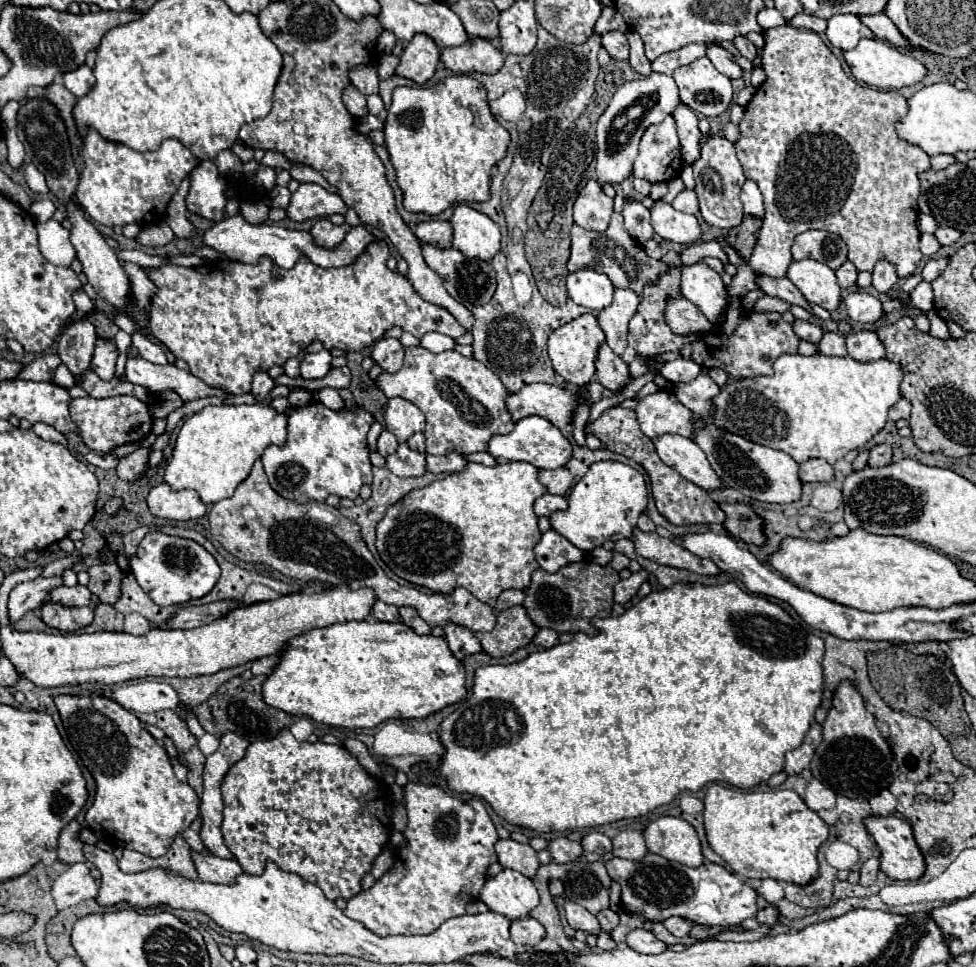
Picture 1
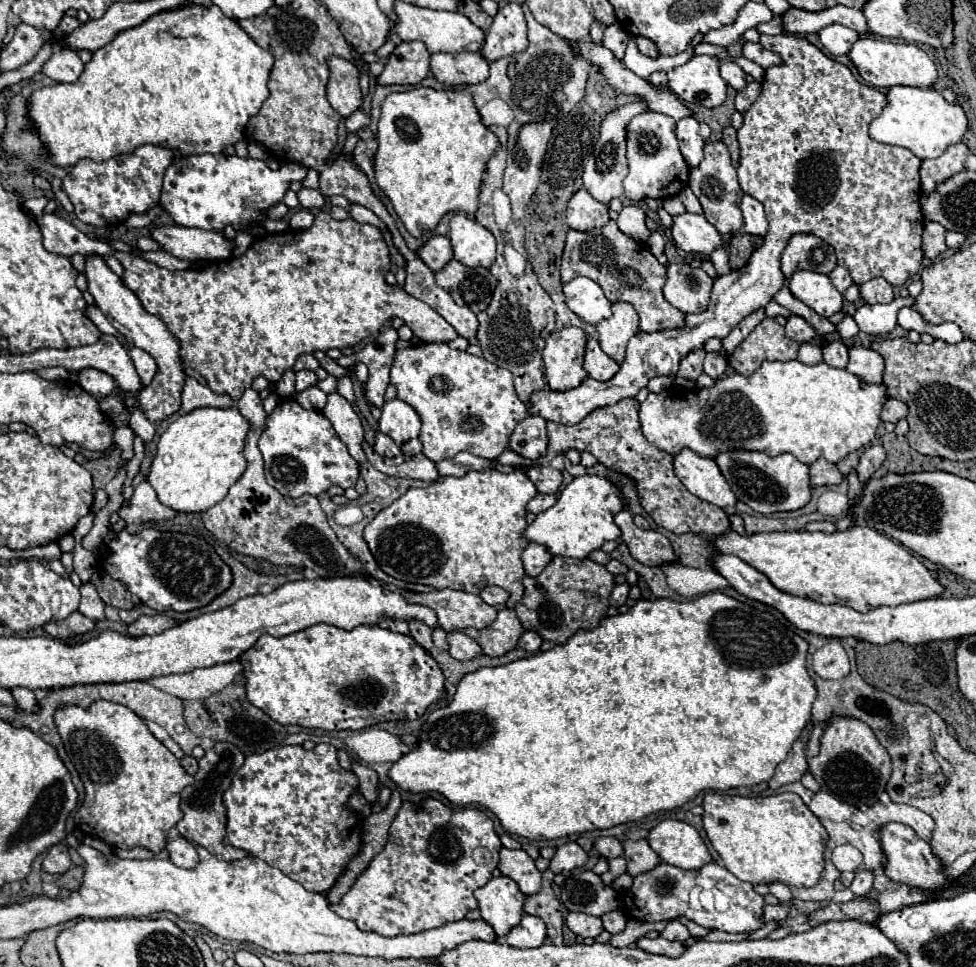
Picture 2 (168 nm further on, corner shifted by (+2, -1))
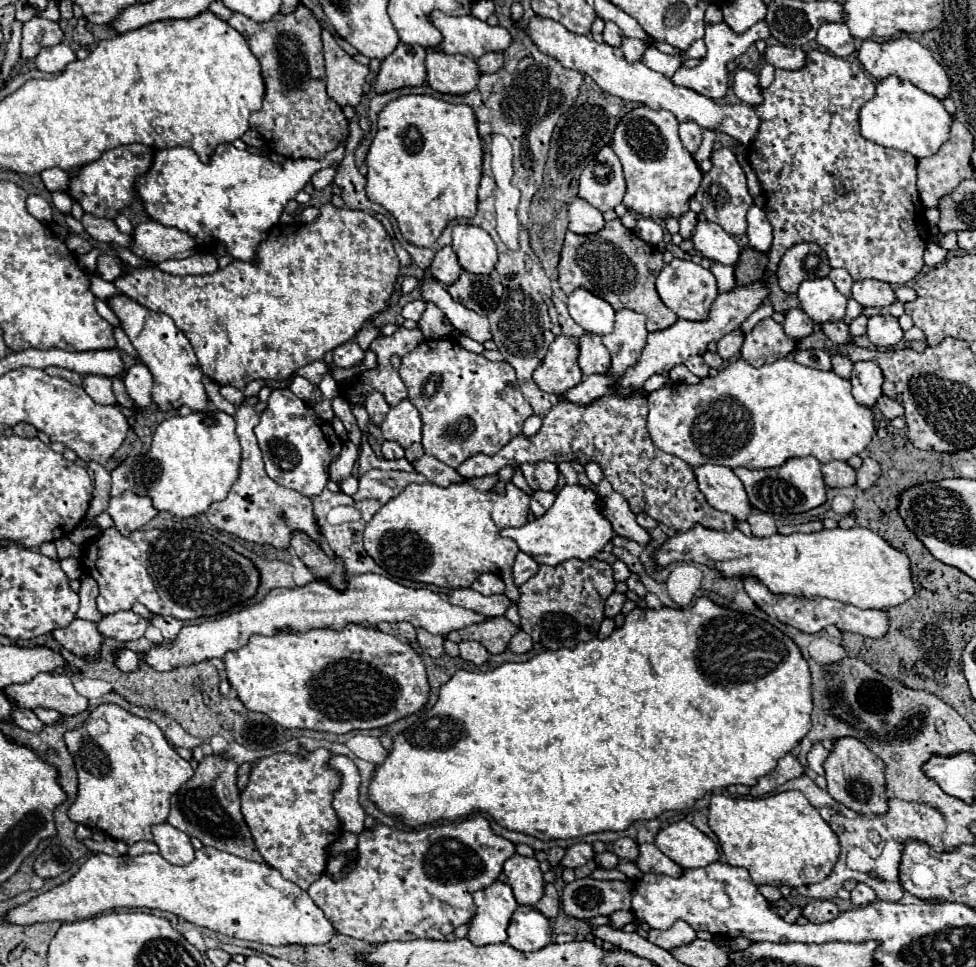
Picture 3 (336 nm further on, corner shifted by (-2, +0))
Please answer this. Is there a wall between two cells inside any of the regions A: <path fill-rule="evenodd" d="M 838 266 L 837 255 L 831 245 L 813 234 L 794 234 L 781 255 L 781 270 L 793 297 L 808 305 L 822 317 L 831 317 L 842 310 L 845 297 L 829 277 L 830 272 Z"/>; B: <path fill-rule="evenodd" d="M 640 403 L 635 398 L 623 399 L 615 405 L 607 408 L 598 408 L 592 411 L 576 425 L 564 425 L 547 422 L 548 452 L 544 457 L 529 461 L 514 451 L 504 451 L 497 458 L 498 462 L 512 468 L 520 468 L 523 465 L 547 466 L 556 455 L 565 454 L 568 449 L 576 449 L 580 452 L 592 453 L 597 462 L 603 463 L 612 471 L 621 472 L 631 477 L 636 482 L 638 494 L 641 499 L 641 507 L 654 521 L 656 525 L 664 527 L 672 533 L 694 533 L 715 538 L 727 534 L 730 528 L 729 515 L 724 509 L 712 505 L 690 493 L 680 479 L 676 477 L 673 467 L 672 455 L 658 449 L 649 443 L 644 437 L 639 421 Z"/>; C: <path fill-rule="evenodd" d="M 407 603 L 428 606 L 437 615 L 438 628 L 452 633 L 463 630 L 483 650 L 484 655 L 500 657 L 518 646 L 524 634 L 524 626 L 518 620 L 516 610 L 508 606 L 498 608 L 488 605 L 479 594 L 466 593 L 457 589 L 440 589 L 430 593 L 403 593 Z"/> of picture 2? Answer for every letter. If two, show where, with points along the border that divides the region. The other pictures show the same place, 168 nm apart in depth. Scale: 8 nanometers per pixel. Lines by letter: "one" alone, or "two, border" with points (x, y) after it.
A: two, border (828, 275), (824, 272), (798, 268), (786, 281)
B: one
C: two, border (499, 608), (495, 618), (488, 626), (479, 629), (473, 627), (462, 629)

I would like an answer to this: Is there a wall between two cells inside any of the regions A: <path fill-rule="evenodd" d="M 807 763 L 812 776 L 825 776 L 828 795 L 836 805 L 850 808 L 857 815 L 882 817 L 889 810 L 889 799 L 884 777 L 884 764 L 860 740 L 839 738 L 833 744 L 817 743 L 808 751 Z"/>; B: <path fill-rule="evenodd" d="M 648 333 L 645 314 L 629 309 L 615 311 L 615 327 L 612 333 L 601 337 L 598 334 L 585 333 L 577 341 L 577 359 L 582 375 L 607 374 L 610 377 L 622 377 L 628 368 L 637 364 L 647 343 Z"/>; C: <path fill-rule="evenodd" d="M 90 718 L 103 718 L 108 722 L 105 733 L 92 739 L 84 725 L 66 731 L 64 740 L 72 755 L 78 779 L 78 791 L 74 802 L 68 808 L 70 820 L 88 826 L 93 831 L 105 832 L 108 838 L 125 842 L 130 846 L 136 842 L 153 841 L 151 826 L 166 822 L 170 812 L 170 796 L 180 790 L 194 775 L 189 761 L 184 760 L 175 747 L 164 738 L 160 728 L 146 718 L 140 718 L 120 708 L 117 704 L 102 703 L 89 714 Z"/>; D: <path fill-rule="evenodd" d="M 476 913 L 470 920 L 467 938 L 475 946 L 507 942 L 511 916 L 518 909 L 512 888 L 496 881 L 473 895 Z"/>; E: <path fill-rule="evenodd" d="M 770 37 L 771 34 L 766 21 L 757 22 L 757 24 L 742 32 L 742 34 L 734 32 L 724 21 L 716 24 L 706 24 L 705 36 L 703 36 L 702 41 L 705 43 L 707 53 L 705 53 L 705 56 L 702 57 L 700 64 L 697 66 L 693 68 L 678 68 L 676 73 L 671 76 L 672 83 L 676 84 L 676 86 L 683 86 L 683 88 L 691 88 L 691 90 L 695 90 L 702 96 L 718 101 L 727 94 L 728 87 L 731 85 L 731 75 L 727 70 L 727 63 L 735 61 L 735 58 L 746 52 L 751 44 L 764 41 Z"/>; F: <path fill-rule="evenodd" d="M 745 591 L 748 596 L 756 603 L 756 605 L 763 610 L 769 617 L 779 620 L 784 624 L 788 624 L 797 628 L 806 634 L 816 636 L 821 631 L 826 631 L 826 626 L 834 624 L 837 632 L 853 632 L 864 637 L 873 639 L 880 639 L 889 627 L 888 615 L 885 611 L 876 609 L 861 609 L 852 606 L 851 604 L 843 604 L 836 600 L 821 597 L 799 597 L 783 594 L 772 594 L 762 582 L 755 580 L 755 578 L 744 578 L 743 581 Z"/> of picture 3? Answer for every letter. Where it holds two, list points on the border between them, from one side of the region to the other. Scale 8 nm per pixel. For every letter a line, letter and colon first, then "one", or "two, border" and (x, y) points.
A: two, border (831, 746), (830, 753), (822, 765), (825, 775)
B: two, border (601, 336), (601, 341), (610, 356), (606, 373)
C: one
D: one
E: one
F: one

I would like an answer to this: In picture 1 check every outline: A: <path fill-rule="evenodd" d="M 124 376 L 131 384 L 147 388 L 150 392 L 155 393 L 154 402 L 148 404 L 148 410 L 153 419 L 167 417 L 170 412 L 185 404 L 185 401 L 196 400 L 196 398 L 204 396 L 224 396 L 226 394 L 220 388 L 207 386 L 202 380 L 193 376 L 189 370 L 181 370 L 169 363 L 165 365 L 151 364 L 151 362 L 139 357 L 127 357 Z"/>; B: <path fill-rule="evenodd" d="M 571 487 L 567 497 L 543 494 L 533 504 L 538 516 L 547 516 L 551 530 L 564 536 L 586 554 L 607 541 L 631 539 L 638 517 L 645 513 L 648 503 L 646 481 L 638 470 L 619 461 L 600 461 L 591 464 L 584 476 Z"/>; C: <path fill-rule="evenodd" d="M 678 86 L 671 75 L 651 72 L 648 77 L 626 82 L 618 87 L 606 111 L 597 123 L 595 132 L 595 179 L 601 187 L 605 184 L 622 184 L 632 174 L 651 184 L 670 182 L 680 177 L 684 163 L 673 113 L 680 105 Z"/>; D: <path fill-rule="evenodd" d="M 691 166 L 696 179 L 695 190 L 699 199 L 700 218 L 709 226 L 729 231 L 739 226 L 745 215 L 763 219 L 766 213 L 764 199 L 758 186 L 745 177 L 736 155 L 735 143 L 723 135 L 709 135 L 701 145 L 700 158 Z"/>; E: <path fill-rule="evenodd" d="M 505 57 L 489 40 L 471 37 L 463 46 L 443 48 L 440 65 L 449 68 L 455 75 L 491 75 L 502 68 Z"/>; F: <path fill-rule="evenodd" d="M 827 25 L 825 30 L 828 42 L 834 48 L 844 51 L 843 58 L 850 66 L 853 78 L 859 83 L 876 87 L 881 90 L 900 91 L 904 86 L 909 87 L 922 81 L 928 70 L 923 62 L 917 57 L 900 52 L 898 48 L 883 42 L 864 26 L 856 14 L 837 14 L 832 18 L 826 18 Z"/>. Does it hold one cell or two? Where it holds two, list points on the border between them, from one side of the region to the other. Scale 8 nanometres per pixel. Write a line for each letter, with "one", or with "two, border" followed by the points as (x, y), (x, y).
A: two, border (155, 393), (162, 389), (172, 389), (184, 401)
B: two, border (566, 497), (567, 506), (564, 509), (556, 509), (549, 517)
C: two, border (672, 115), (652, 123), (642, 133), (632, 173)
D: two, border (746, 178), (741, 185), (739, 194), (742, 211), (745, 214)
E: one
F: two, border (873, 37), (864, 37), (853, 47), (844, 51)

